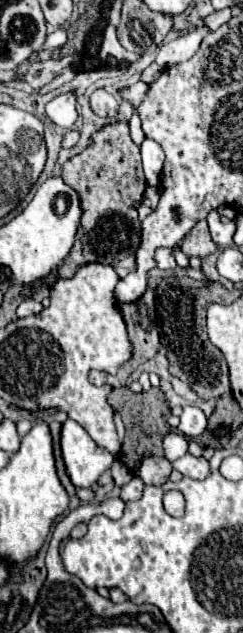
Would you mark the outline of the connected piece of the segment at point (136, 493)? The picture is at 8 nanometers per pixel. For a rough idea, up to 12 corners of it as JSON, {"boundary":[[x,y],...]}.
{"boundary":[[139,476],[121,488],[121,500],[141,498],[143,480]]}

